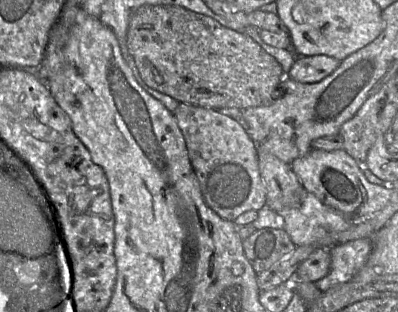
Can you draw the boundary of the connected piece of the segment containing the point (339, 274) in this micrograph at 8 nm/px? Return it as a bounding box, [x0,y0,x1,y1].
[314,238,371,292]

